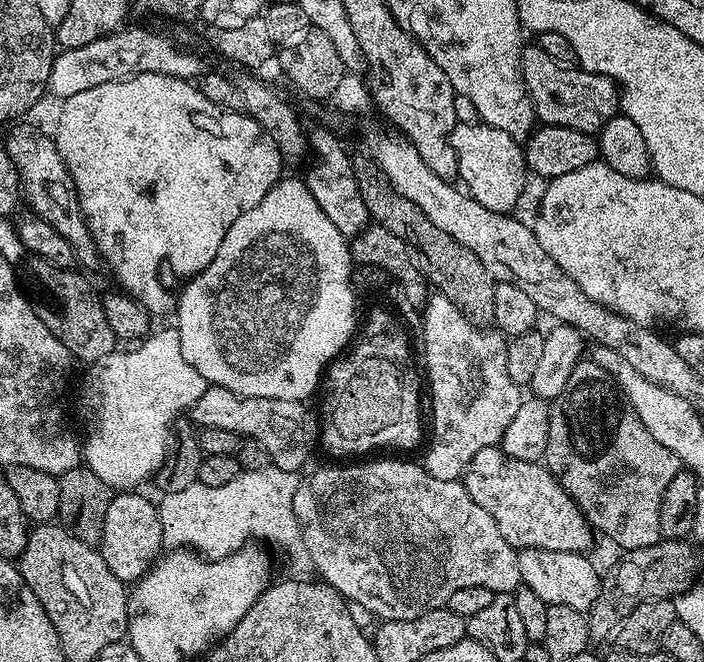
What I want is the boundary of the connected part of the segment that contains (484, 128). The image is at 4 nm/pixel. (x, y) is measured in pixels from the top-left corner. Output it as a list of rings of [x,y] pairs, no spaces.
[[[457,123],[452,132],[452,145],[458,158],[458,180],[466,189],[467,195],[482,202],[486,210],[511,213],[512,207],[519,202],[520,195],[524,192],[526,165],[521,141],[510,138],[506,130],[489,124]]]

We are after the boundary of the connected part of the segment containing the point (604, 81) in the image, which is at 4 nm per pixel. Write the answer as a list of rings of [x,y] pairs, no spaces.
[[[525,47],[520,53],[520,72],[532,99],[537,121],[541,125],[557,124],[570,130],[599,133],[607,120],[621,111],[621,91],[616,81],[602,74],[586,72],[579,66],[554,62],[546,50]]]

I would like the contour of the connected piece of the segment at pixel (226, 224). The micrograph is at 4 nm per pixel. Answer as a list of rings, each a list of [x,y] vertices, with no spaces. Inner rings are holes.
[[[138,74],[129,80],[106,82],[102,86],[94,86],[94,90],[82,90],[82,94],[74,94],[59,107],[60,117],[56,120],[56,132],[54,131],[56,149],[62,162],[70,170],[72,181],[78,190],[80,209],[88,224],[88,232],[98,246],[101,261],[106,268],[108,264],[109,270],[116,275],[116,280],[120,283],[117,285],[129,296],[133,296],[153,317],[159,318],[167,312],[169,315],[175,309],[178,299],[177,293],[168,289],[175,282],[176,276],[191,278],[206,270],[206,266],[214,262],[214,254],[218,254],[218,246],[222,246],[226,230],[230,230],[230,226],[234,226],[234,222],[238,222],[242,214],[254,210],[254,206],[258,206],[258,202],[262,202],[262,198],[266,198],[268,191],[281,179],[282,161],[278,146],[270,138],[270,134],[266,134],[266,130],[262,130],[262,126],[254,122],[254,118],[244,112],[231,112],[214,106],[214,102],[206,102],[195,83],[166,74]]]

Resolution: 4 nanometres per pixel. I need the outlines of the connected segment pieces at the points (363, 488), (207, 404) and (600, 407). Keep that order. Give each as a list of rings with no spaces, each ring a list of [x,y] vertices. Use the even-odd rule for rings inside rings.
[[[368,458],[365,464],[348,464],[345,468],[320,468],[317,472],[312,472],[307,477],[301,479],[298,490],[294,494],[294,514],[296,521],[300,527],[300,538],[302,541],[303,551],[308,551],[308,556],[312,559],[312,564],[316,567],[315,575],[319,577],[323,583],[329,584],[334,590],[338,590],[344,596],[344,599],[349,602],[361,604],[368,612],[373,612],[374,615],[380,616],[381,621],[385,620],[409,620],[410,618],[418,618],[424,612],[429,612],[435,608],[443,608],[447,605],[450,594],[454,594],[458,590],[463,590],[465,586],[486,586],[486,590],[490,590],[493,594],[497,592],[512,592],[513,589],[520,584],[520,571],[518,570],[518,552],[513,548],[510,542],[506,542],[506,538],[502,538],[502,530],[498,530],[498,522],[494,522],[494,518],[490,518],[490,514],[486,514],[486,510],[482,510],[482,506],[478,506],[478,502],[474,502],[474,498],[470,498],[470,494],[465,490],[463,483],[460,480],[443,480],[442,478],[434,478],[426,471],[419,463],[411,464],[408,460],[372,460],[376,458]]]
[[[214,384],[205,390],[198,402],[194,402],[190,409],[190,419],[193,425],[200,428],[218,426],[218,430],[230,430],[242,438],[256,440],[262,446],[262,450],[266,450],[275,467],[299,473],[300,467],[311,458],[316,440],[318,444],[316,420],[308,406],[302,400],[246,398],[242,394],[234,394],[234,390],[226,390]]]
[[[590,358],[581,359],[574,366],[570,378],[566,378],[562,394],[551,401],[550,434],[546,438],[543,463],[572,496],[593,529],[613,540],[620,550],[629,552],[660,543],[658,510],[662,510],[662,494],[666,494],[667,484],[674,479],[674,474],[681,472],[682,465],[677,456],[670,454],[670,450],[642,426],[638,414],[634,414],[612,375]]]

